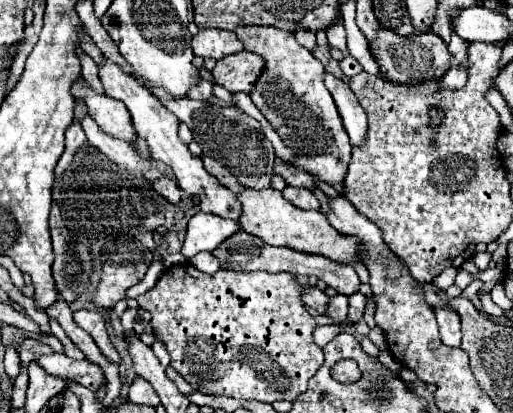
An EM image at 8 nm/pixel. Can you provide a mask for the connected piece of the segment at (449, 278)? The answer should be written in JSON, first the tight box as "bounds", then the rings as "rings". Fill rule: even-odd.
{"bounds":[433,266,457,291],"rings":[[[453,266],[446,268],[439,276],[433,279],[433,283],[441,290],[445,291],[455,283],[457,269]]]}

